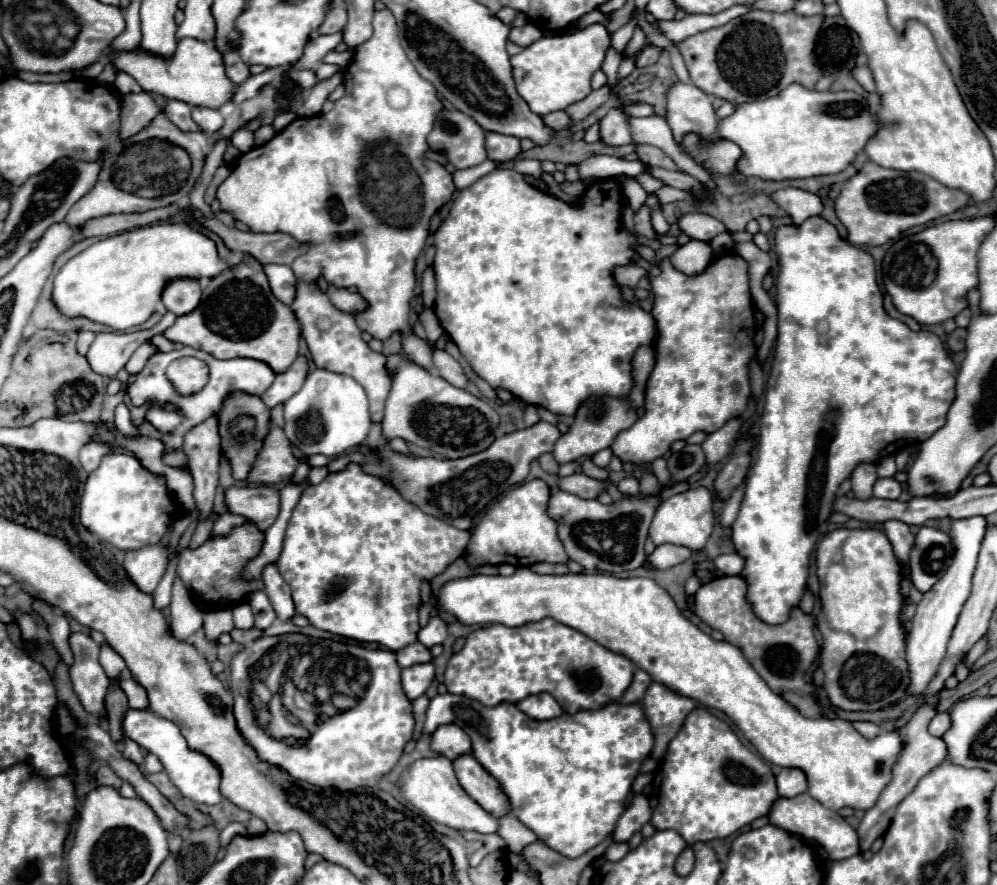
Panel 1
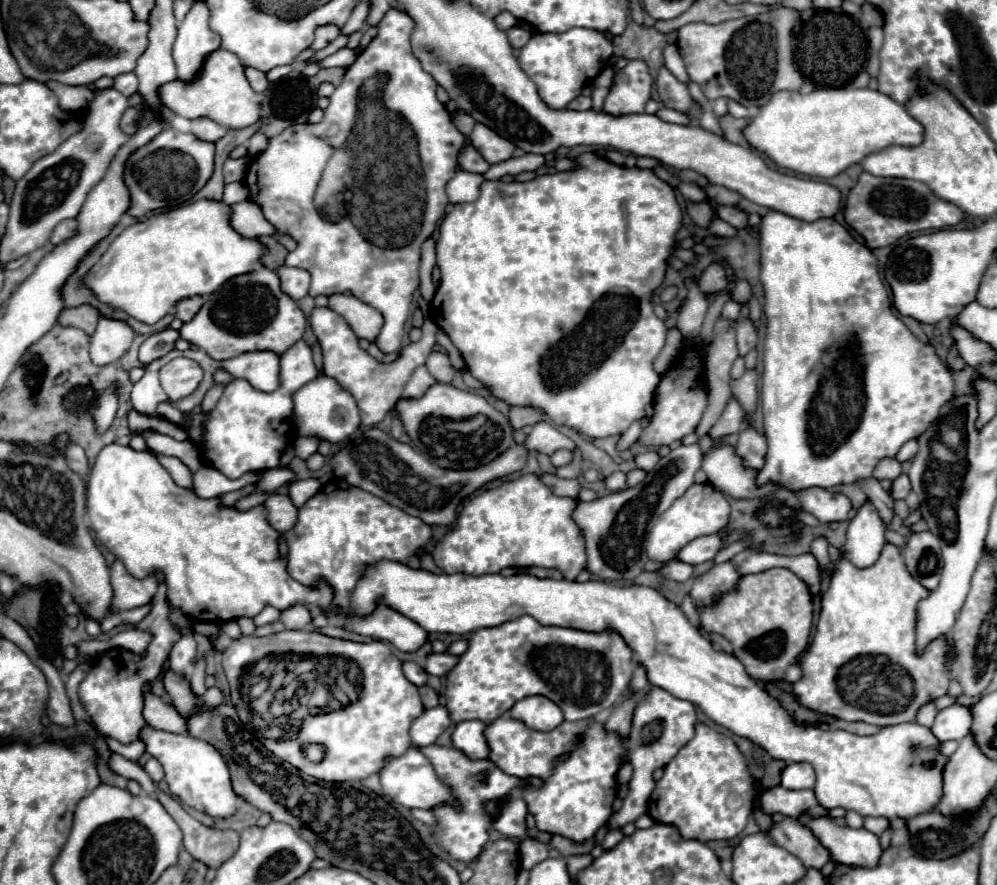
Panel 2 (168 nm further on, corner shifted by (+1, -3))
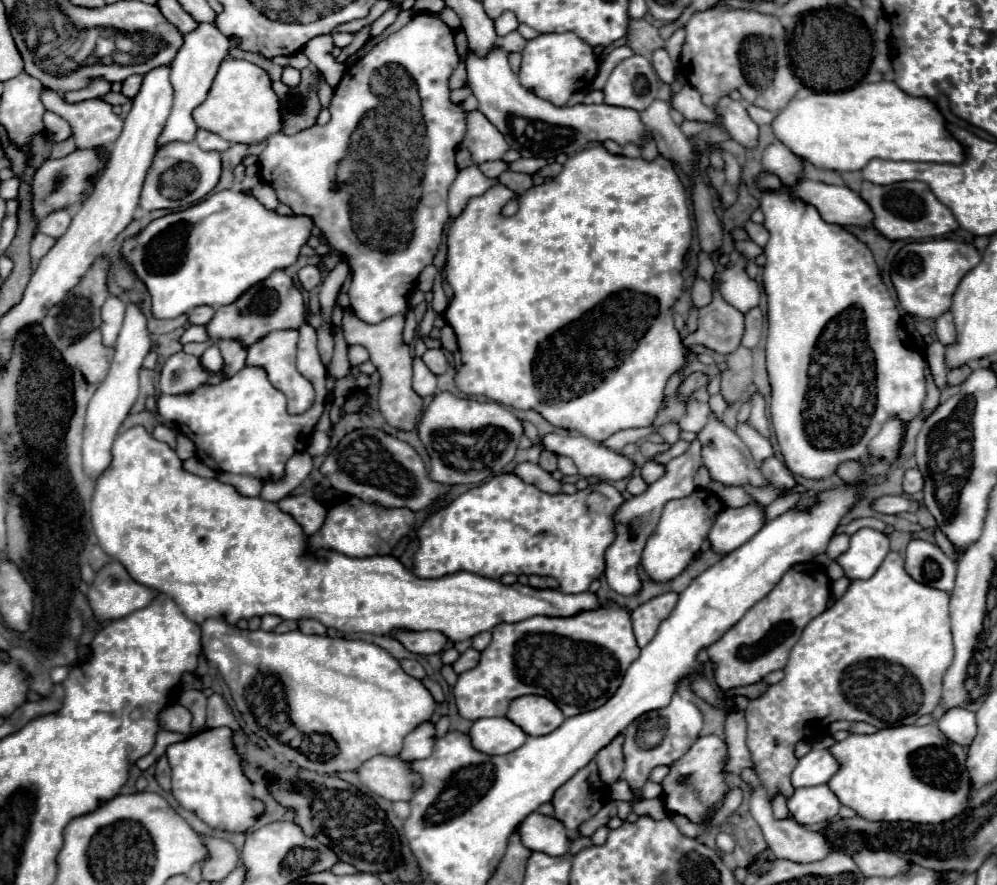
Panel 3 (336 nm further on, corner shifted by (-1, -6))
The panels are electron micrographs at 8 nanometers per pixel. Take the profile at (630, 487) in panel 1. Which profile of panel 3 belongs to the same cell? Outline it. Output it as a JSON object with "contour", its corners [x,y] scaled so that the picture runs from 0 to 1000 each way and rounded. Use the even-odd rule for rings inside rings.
{"contour":[[[652,520],[652,522],[648,522],[648,527],[644,529],[644,540],[646,540],[650,547],[654,547],[654,545],[658,545],[666,533],[668,533],[668,527],[666,527],[666,524],[662,524],[662,522],[658,522],[658,520]]]}

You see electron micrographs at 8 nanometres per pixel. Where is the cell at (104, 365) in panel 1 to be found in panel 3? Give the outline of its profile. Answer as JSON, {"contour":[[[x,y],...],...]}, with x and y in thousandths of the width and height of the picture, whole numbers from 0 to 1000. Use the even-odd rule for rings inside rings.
{"contour":[[[108,332],[104,346],[102,346],[102,384],[106,391],[114,391],[116,382],[118,382],[118,375],[122,371],[122,362],[124,362],[124,350],[126,350],[126,344],[114,334],[114,332]]]}

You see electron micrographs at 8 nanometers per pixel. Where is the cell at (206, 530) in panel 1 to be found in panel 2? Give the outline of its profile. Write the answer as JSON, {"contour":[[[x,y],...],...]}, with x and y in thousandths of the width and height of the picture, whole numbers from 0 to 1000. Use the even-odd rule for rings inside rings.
{"contour":[[[249,548],[249,550],[245,550],[245,553],[241,553],[241,555],[233,555],[233,557],[225,557],[225,559],[221,559],[221,568],[225,568],[225,573],[229,571],[229,573],[233,573],[243,559],[247,559],[247,557],[251,557],[253,555],[253,548]]]}

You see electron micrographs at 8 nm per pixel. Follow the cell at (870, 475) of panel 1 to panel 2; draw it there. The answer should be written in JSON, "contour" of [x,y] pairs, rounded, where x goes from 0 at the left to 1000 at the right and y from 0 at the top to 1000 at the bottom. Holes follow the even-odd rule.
{"contour":[[[873,564],[861,575],[859,584],[853,589],[849,614],[845,616],[845,627],[853,632],[859,641],[875,638],[885,623],[887,609],[887,591],[883,589],[879,575],[875,573]]]}

